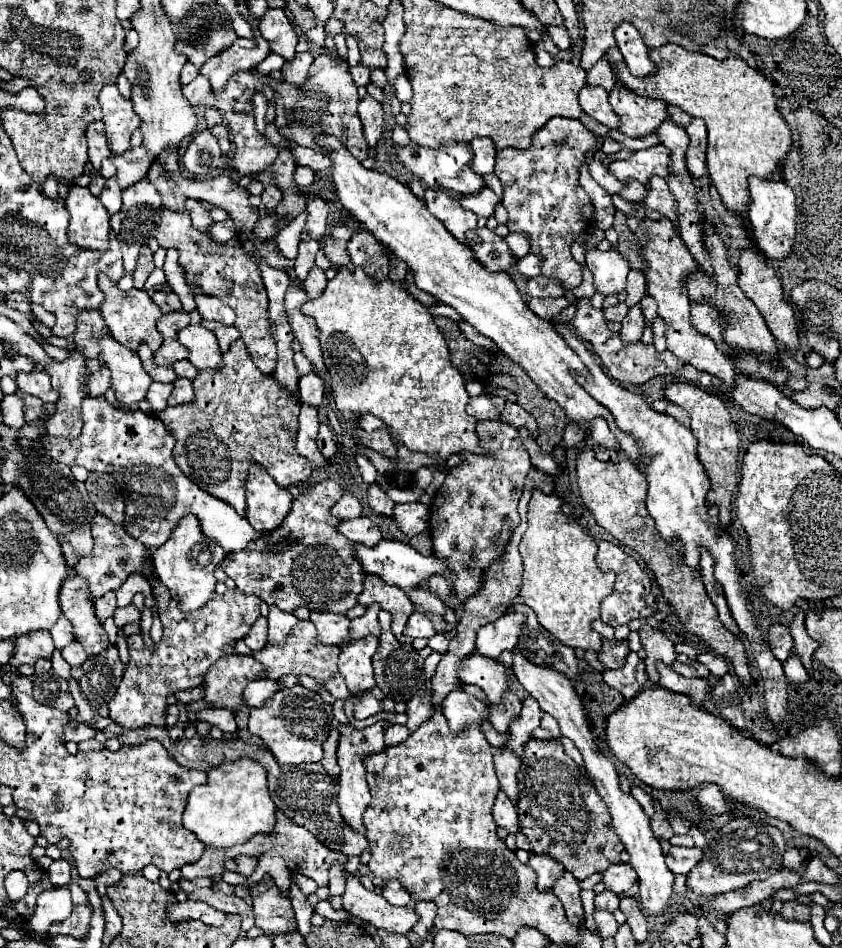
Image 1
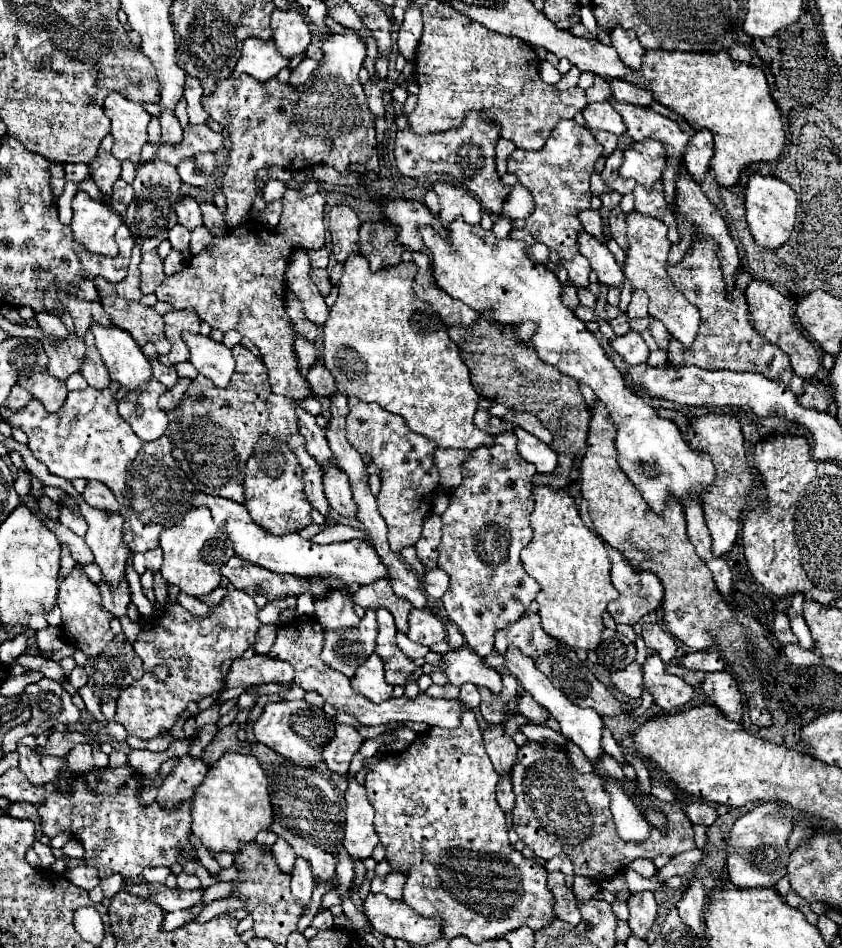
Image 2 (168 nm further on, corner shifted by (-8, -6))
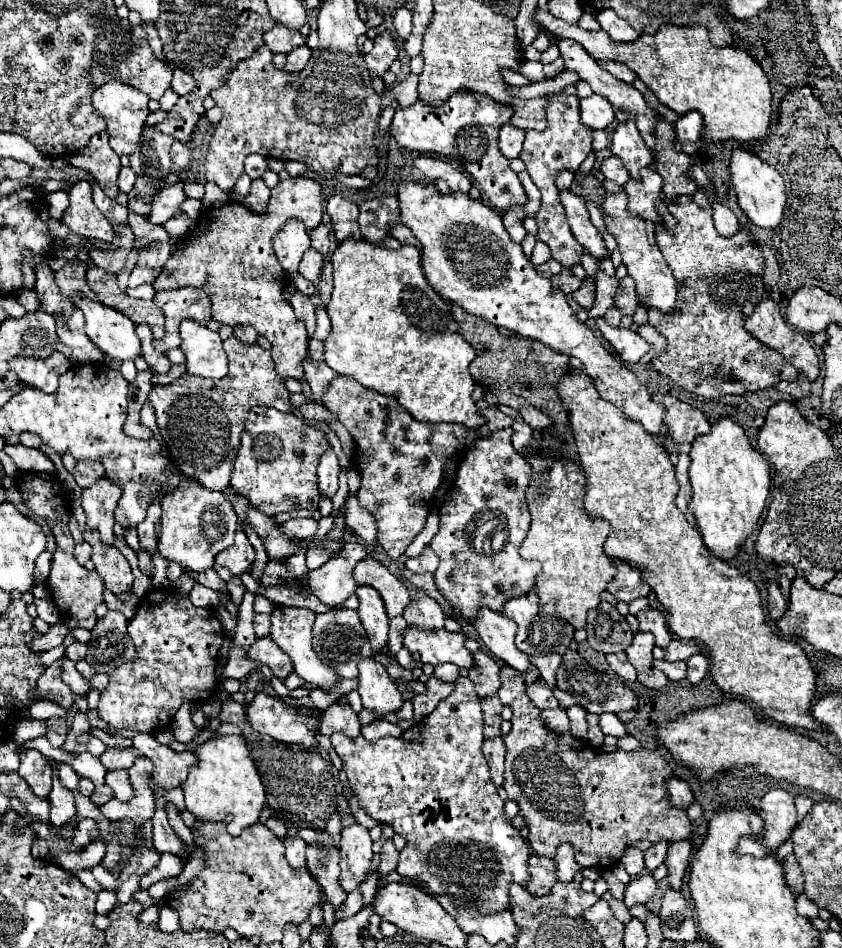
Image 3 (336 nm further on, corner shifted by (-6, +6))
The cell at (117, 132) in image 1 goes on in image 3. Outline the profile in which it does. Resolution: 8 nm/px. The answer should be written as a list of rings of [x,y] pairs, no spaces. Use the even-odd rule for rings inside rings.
[[[112,80],[100,88],[94,90],[92,94],[92,104],[94,108],[106,118],[106,132],[110,136],[110,146],[114,148],[114,152],[118,156],[122,154],[132,154],[138,144],[140,144],[140,136],[142,136],[142,130],[146,126],[146,118],[148,118],[148,96],[144,96],[144,92],[140,92],[138,88],[132,88],[124,82],[118,82],[118,80]]]

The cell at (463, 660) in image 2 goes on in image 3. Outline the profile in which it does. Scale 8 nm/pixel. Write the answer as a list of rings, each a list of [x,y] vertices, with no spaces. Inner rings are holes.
[[[408,628],[404,632],[404,646],[410,652],[418,652],[424,664],[446,664],[452,662],[460,668],[472,668],[474,656],[464,646],[466,636],[462,632],[446,632],[444,628],[436,632],[424,632],[420,628]]]

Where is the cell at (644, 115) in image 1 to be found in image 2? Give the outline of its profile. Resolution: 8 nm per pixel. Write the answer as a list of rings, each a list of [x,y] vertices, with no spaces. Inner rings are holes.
[[[608,80],[610,82],[610,88],[612,88],[612,94],[618,96],[618,100],[626,100],[630,104],[638,104],[638,106],[650,106],[650,102],[654,100],[652,98],[652,92],[648,90],[642,90],[626,80]]]

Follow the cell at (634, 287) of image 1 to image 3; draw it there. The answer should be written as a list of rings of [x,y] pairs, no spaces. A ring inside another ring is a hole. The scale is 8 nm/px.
[[[626,276],[620,282],[620,288],[616,292],[616,300],[614,306],[622,312],[622,314],[634,314],[636,306],[638,306],[638,296],[636,296],[636,284],[630,276]]]

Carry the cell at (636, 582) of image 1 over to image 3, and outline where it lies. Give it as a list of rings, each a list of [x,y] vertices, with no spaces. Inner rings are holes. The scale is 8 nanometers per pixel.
[[[614,560],[614,568],[616,568],[616,576],[614,580],[608,584],[608,592],[618,600],[618,602],[632,602],[636,598],[646,598],[652,588],[644,582],[642,572],[632,568],[630,564],[622,562],[622,560]]]

